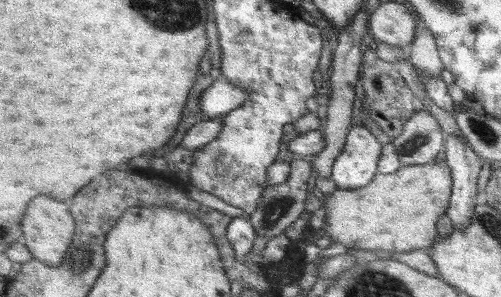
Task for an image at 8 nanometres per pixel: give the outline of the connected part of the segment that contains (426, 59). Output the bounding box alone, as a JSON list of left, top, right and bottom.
[407,20,444,76]

